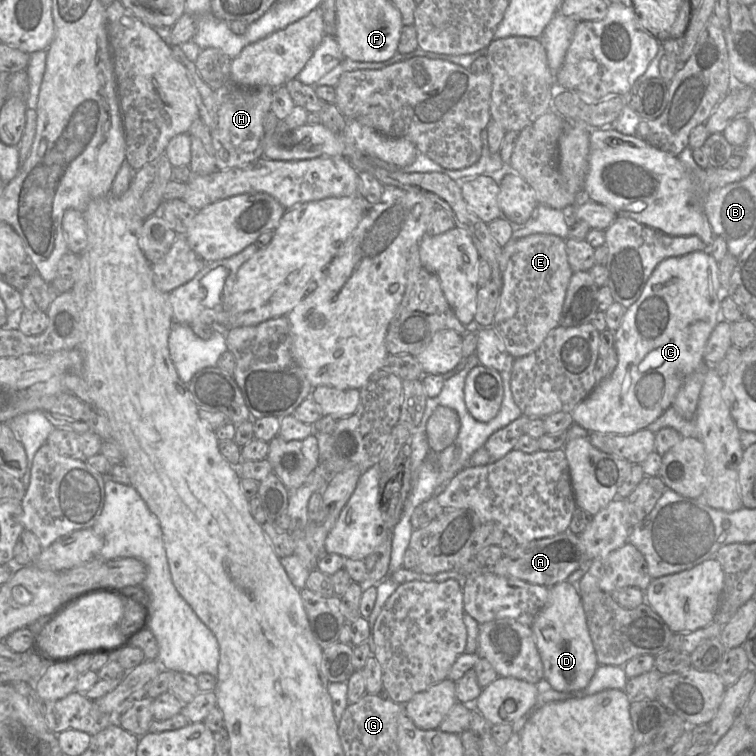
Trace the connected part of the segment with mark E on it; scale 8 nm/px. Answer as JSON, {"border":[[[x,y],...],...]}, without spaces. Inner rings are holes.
{"border":[[[532,234],[503,247],[505,270],[492,327],[513,358],[527,356],[539,348],[550,331],[559,326],[566,291],[573,275],[566,242],[552,234]]]}

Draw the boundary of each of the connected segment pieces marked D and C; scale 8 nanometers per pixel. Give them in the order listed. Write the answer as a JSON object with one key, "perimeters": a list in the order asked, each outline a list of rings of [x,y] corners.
{"perimeters":[[[[562,581],[549,587],[548,600],[534,618],[531,629],[543,663],[543,679],[560,692],[572,692],[586,687],[599,662],[577,586]]],[[[695,251],[660,262],[640,297],[626,309],[621,325],[614,332],[614,347],[618,356],[614,372],[597,383],[593,391],[571,411],[574,424],[589,433],[633,434],[660,417],[672,406],[685,380],[703,366],[703,352],[718,323],[717,313],[722,299],[718,262],[708,251]]]]}

